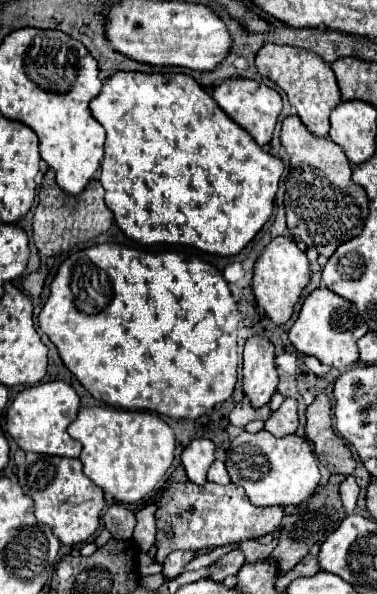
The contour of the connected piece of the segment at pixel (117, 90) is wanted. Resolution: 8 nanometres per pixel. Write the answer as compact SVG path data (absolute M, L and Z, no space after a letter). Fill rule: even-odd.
M118 71L104 81L104 87L98 97L90 103L92 115L102 123L106 129L106 145L104 145L104 159L102 159L102 173L100 183L106 189L106 205L114 213L118 227L136 243L154 245L154 243L180 243L190 245L200 251L230 257L244 249L248 241L260 231L260 227L270 219L274 209L274 197L278 191L278 181L284 171L284 163L278 157L272 157L264 149L256 145L256 141L244 131L238 123L228 119L228 115L220 109L220 105L196 83L190 75L184 73L140 73L140 71Z

